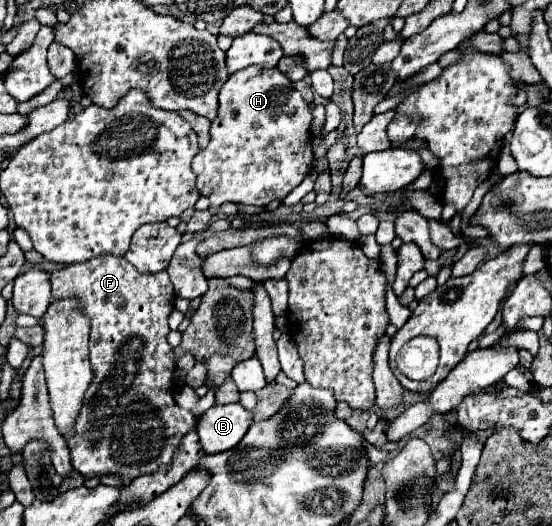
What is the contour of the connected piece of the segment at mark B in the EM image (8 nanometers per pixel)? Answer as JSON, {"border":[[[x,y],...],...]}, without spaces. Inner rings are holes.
{"border":[[[214,404],[198,418],[196,434],[206,454],[218,454],[234,448],[252,424],[252,414],[240,404]]]}

